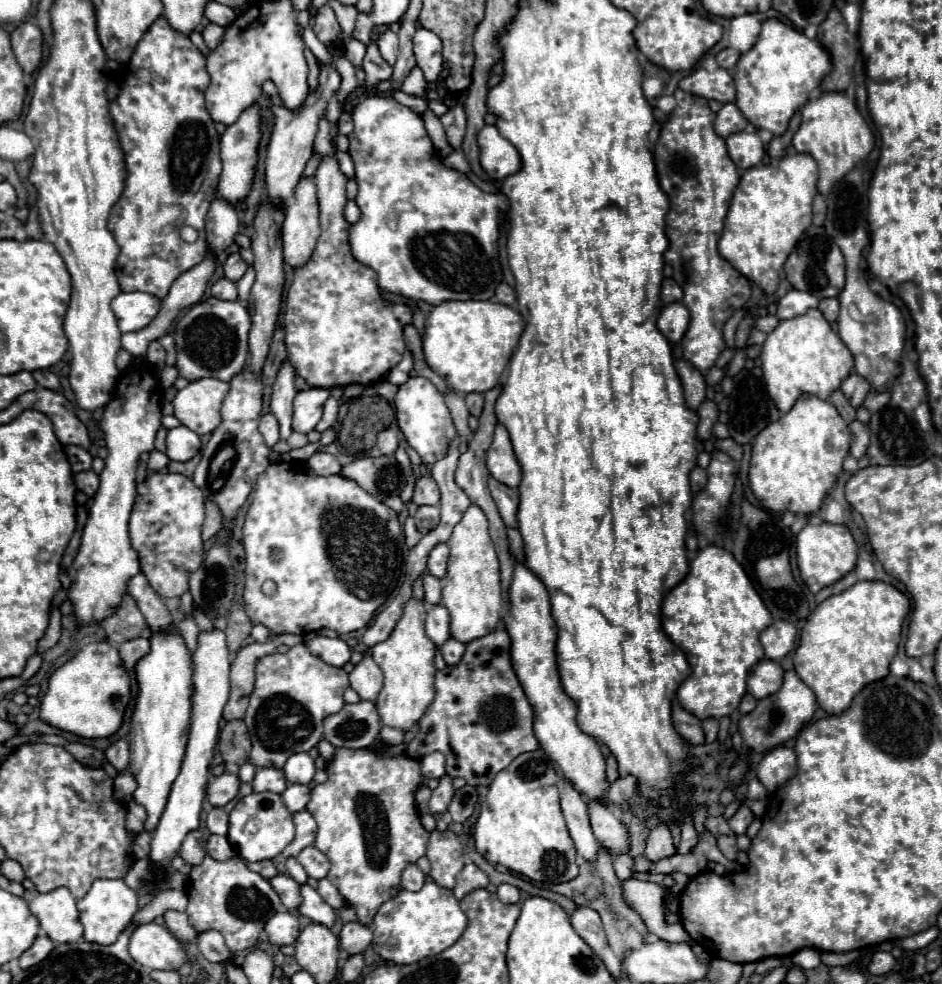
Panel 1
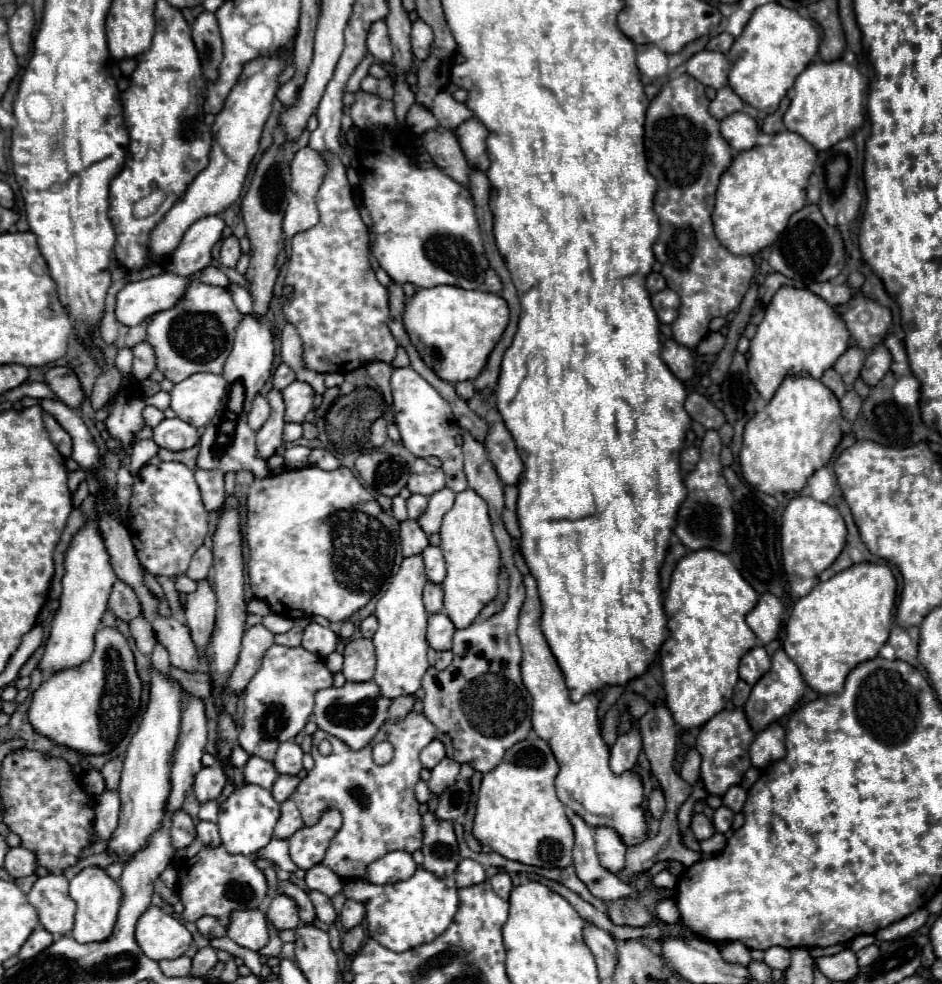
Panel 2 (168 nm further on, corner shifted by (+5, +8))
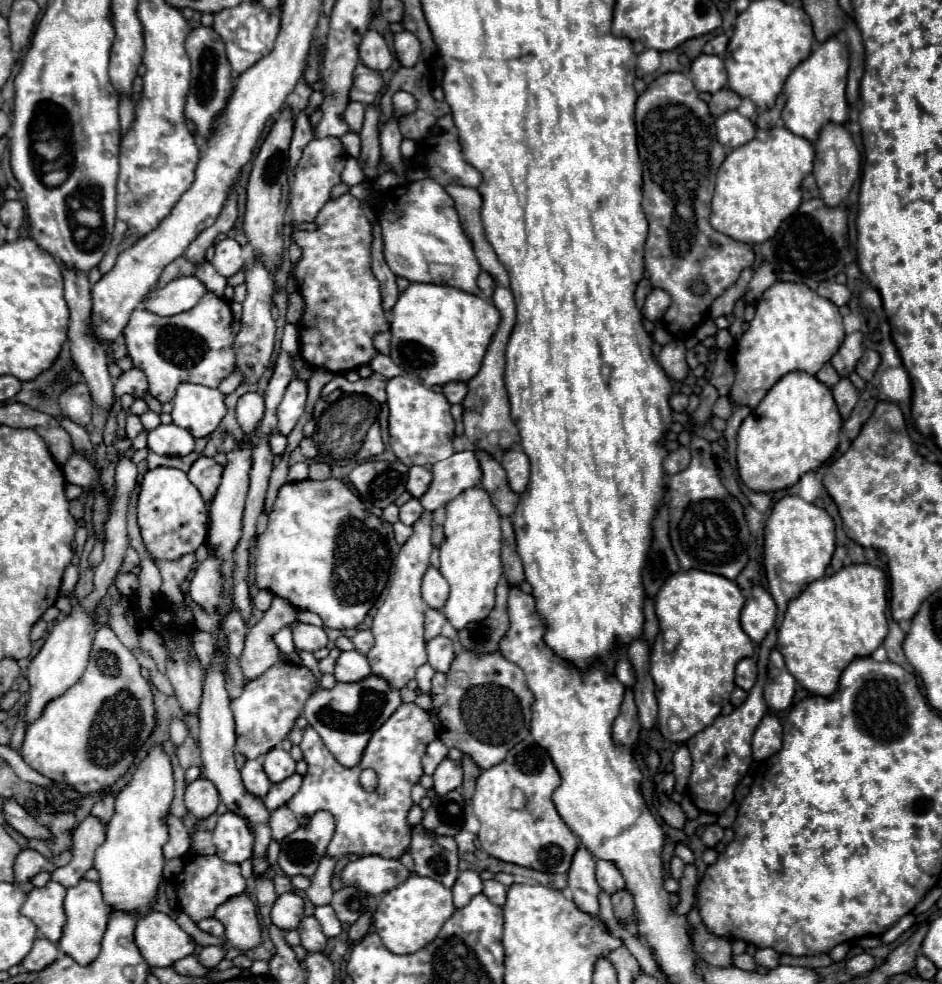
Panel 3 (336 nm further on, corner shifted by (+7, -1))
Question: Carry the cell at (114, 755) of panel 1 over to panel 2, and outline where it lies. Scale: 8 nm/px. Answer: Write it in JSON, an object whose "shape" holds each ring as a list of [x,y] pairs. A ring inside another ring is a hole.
{"shape":[[[122,757],[110,759],[106,761],[106,765],[102,767],[102,775],[106,781],[106,789],[116,789],[120,783],[120,773],[122,773]]]}

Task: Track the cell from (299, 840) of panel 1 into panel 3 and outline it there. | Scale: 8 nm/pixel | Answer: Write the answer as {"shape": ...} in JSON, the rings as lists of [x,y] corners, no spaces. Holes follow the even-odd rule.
{"shape":[[[280,806],[280,808],[276,808],[276,812],[270,814],[270,830],[272,830],[274,840],[286,838],[296,828],[298,828],[298,820],[288,806]]]}

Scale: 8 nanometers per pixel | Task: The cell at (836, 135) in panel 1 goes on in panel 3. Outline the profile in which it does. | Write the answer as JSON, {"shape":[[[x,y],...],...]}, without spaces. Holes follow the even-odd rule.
{"shape":[[[830,36],[820,42],[806,60],[802,60],[788,76],[784,84],[784,92],[788,96],[786,106],[782,110],[784,126],[814,142],[820,128],[826,122],[844,124],[850,114],[850,106],[846,102],[846,76],[848,76],[848,48],[840,40],[840,36]]]}

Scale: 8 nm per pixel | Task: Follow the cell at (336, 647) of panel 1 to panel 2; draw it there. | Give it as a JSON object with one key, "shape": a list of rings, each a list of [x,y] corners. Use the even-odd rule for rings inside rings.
{"shape":[[[310,623],[304,629],[304,637],[302,637],[302,647],[310,653],[316,653],[320,657],[328,657],[330,653],[336,651],[338,645],[338,637],[334,631],[330,631],[328,627],[322,627],[318,623]]]}

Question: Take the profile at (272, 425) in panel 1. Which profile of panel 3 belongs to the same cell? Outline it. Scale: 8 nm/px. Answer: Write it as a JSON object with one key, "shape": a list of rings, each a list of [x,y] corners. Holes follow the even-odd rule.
{"shape":[[[248,392],[238,398],[236,418],[246,436],[252,436],[264,416],[264,398],[258,392]]]}

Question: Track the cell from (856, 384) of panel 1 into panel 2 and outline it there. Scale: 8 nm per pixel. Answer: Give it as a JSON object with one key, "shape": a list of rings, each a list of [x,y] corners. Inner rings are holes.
{"shape":[[[848,347],[848,351],[834,363],[834,369],[842,375],[842,381],[850,387],[858,379],[864,361],[866,361],[866,351],[858,347]]]}

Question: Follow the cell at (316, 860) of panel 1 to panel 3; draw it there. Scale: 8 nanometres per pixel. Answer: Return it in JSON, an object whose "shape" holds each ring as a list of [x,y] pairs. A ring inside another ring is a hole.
{"shape":[[[316,812],[312,820],[300,826],[296,832],[288,834],[280,842],[278,866],[286,876],[312,876],[318,868],[320,858],[326,854],[326,848],[334,836],[334,816],[330,812]]]}

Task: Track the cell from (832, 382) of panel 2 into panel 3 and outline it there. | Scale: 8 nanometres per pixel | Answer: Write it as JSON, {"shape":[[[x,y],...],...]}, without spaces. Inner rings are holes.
{"shape":[[[826,362],[826,364],[822,366],[822,370],[816,374],[816,378],[818,378],[818,380],[822,380],[824,384],[828,384],[830,388],[840,380],[840,376],[836,374],[836,370],[832,368],[832,364],[830,364],[830,362]]]}

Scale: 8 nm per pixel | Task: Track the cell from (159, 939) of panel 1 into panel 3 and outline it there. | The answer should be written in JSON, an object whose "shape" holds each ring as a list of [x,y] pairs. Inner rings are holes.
{"shape":[[[148,912],[136,922],[136,946],[150,966],[168,968],[194,952],[196,942],[162,912]]]}

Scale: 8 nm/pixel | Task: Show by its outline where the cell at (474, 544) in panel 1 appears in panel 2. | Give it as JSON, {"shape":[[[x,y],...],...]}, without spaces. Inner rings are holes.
{"shape":[[[472,489],[458,493],[454,507],[444,515],[440,529],[440,547],[446,559],[446,579],[442,581],[442,613],[450,617],[456,629],[466,629],[474,623],[478,613],[496,597],[496,581],[500,573],[500,551],[492,533],[488,507],[484,499],[478,497]]]}

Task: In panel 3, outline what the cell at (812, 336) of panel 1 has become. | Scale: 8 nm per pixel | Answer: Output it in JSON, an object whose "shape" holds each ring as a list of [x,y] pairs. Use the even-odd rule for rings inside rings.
{"shape":[[[774,282],[762,298],[756,302],[756,314],[748,324],[748,330],[742,334],[742,338],[736,342],[734,350],[734,370],[736,378],[730,388],[730,398],[736,406],[744,404],[750,408],[756,408],[756,404],[764,398],[768,388],[776,384],[784,374],[792,370],[804,370],[808,374],[816,374],[840,348],[840,340],[844,340],[844,326],[842,316],[838,312],[838,306],[830,302],[828,298],[822,298],[818,292],[810,290],[806,284],[796,282]]]}

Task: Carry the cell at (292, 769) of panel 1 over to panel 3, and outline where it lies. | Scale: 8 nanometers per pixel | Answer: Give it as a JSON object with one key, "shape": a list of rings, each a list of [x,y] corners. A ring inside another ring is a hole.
{"shape":[[[276,746],[264,756],[264,772],[270,782],[282,782],[296,772],[296,762],[286,750]]]}

